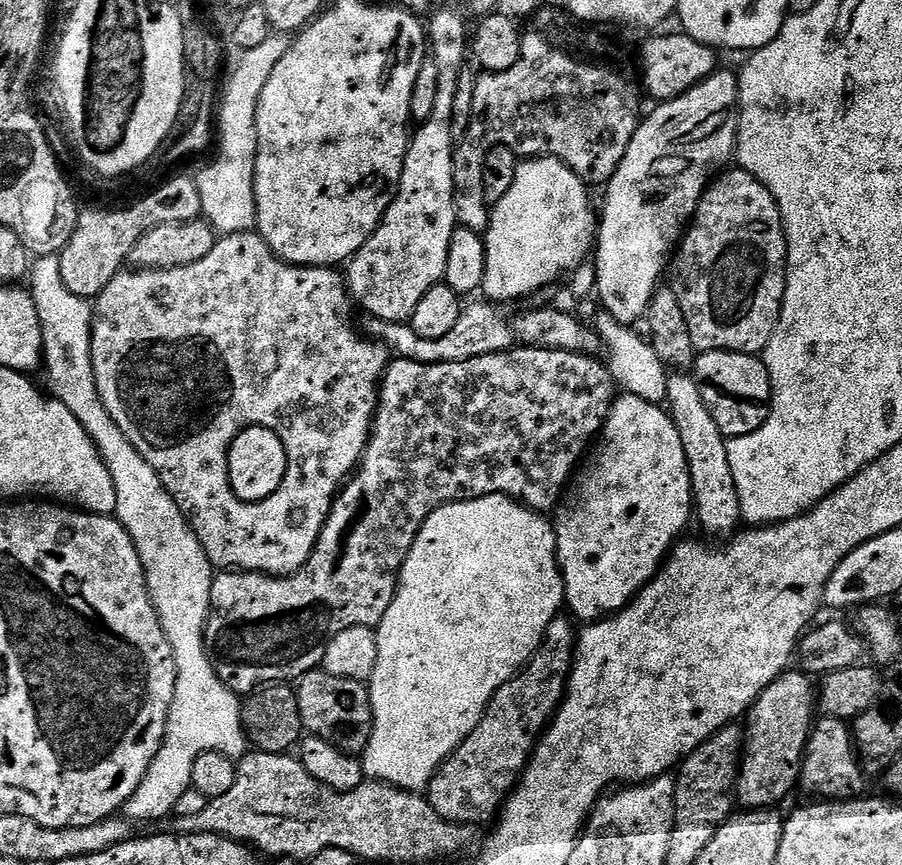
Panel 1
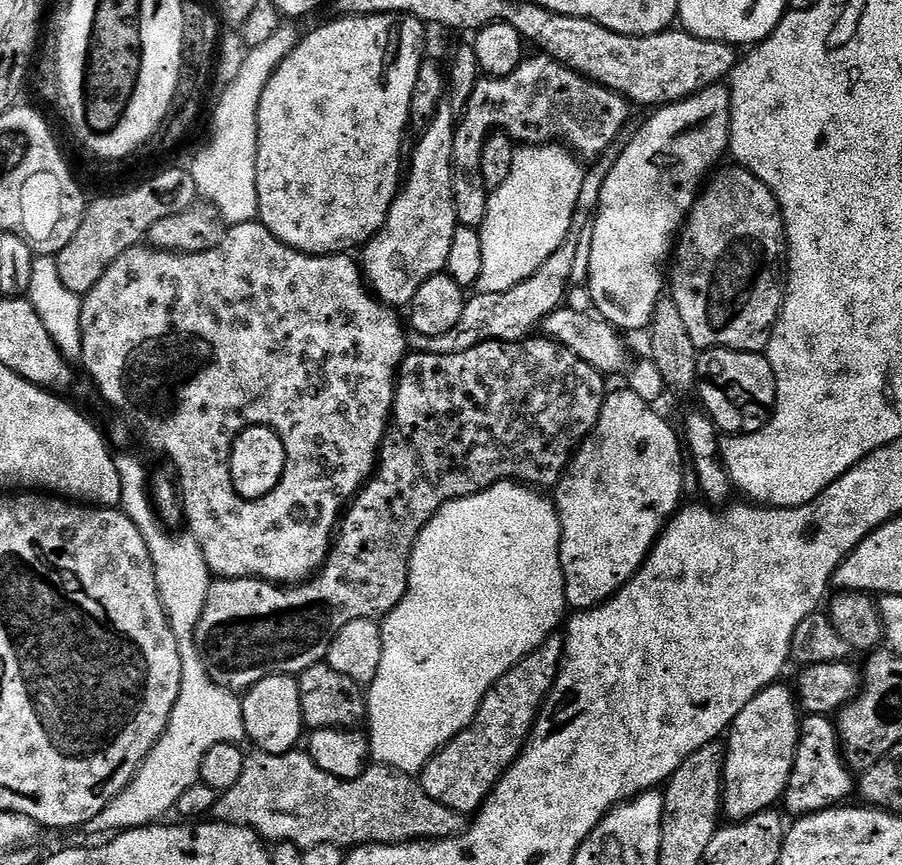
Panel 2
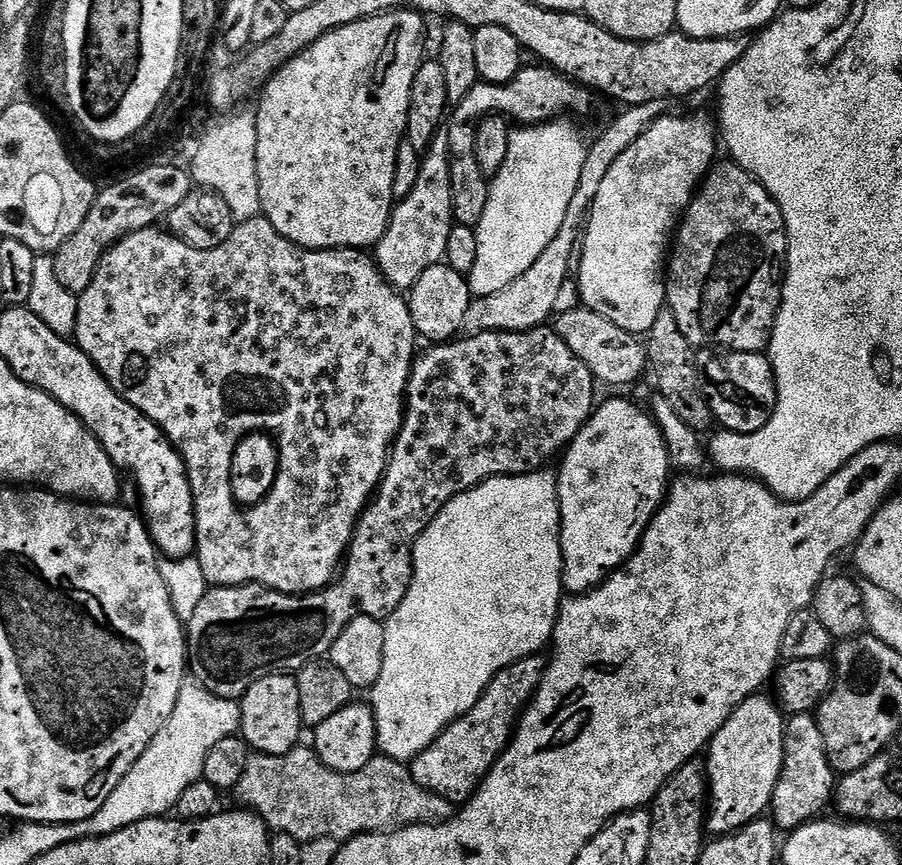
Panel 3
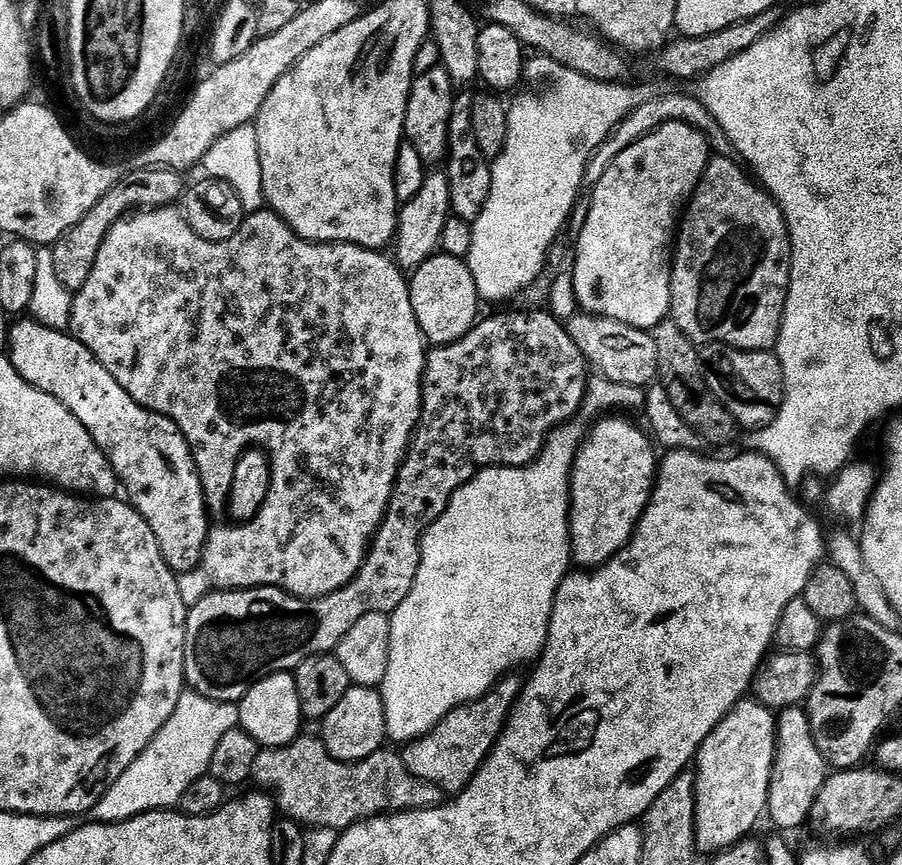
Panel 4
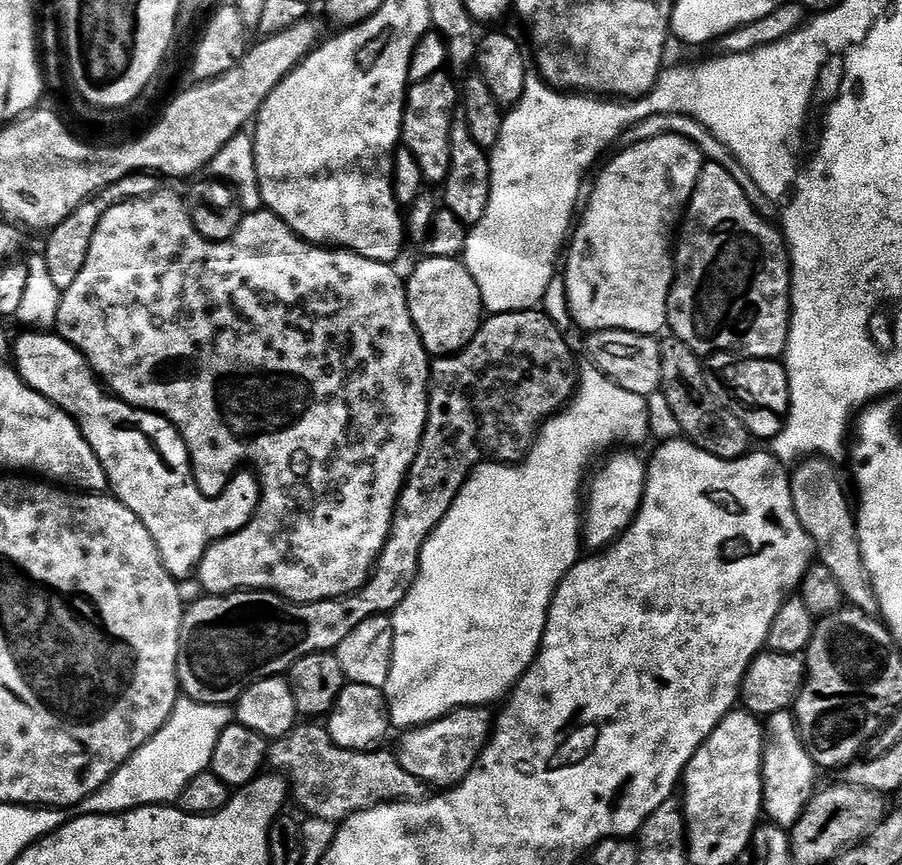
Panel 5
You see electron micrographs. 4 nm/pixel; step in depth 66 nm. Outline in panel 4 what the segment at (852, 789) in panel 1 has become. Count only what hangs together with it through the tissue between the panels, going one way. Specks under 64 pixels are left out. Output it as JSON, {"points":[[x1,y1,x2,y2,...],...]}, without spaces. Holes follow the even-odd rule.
{"points":[[803,707,787,708,776,716,776,765,772,768,772,786,768,795,767,819,772,819,776,828,784,832,792,832,795,828,805,827,814,810,815,800,823,790,824,783,830,775,830,765,825,760,822,750,818,750,818,742,812,733,810,718]]}

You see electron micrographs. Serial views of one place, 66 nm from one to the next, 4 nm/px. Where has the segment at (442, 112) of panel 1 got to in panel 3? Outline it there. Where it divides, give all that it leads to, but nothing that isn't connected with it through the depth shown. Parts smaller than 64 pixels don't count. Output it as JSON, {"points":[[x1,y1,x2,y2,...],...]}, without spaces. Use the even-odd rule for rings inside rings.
{"points":[[441,130,429,146,420,164,420,173,404,201,392,210,386,234,374,245,374,259,380,273,397,290,407,290,430,270,441,263,446,254,446,242,450,239,452,218,451,162,446,131]]}

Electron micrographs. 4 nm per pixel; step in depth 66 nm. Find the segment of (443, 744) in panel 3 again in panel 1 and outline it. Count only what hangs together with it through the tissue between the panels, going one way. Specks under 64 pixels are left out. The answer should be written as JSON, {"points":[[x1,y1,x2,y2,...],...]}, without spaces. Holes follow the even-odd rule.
{"points":[[567,615,556,616,550,626,546,626,540,649,499,688,478,726,444,759,444,765,426,789,430,806,434,806,442,818,455,824,481,826,503,808,564,699,577,635,577,625]]}

